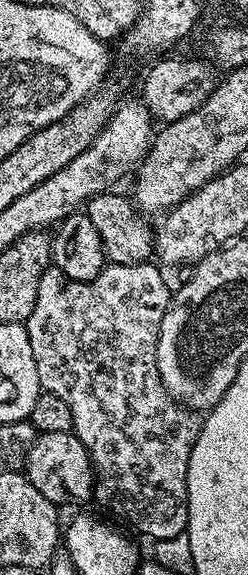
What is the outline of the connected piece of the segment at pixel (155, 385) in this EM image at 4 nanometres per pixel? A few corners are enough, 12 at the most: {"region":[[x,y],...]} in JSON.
{"region":[[155,263],[49,267],[27,316],[94,500],[187,532],[198,412],[157,371]]}

